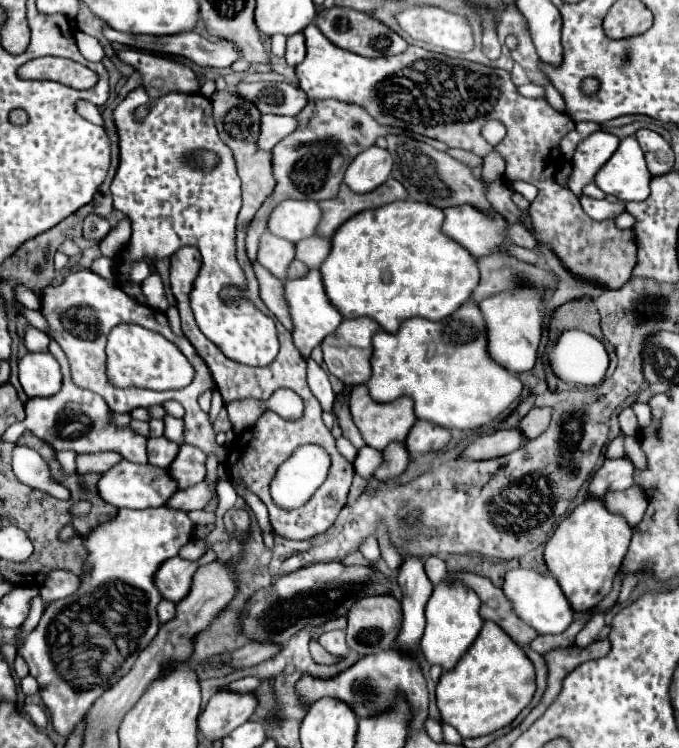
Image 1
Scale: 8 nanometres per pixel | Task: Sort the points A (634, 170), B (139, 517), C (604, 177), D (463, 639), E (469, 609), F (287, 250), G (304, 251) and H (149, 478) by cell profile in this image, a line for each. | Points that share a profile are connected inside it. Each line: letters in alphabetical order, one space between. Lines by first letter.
A C
B
D E
F
G
H

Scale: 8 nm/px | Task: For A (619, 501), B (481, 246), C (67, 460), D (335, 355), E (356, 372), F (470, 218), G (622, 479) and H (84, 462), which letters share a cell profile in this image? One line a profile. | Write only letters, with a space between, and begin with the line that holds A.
A
B F
C
D E
G
H

